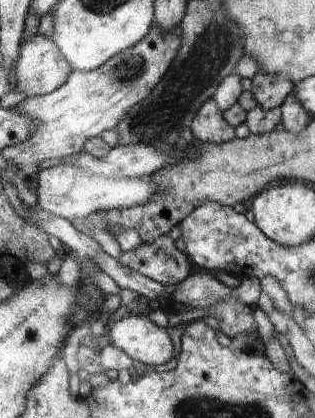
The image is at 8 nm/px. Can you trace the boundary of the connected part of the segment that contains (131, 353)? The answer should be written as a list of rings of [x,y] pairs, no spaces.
[[[131,313],[105,329],[111,344],[123,351],[137,367],[163,365],[174,357],[167,330],[155,325],[148,317]]]

